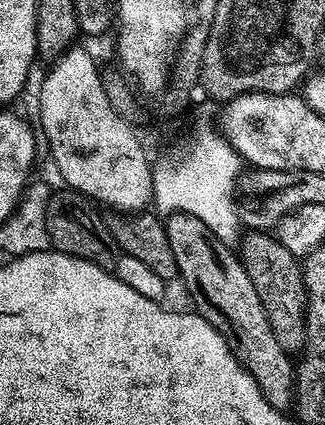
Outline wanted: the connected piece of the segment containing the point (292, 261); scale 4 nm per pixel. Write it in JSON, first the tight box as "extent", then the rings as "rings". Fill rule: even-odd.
{"extent":[241,233,307,353],"rings":[[[251,233],[242,240],[241,258],[243,267],[253,281],[253,289],[257,289],[257,297],[261,297],[261,305],[265,309],[265,317],[269,317],[269,329],[273,329],[273,337],[281,349],[288,353],[299,353],[307,345],[307,293],[303,280],[303,268],[300,260],[271,233]]]}

